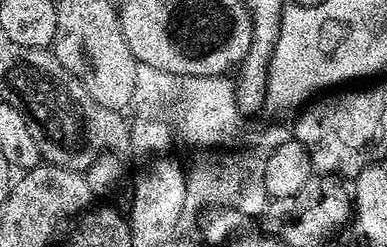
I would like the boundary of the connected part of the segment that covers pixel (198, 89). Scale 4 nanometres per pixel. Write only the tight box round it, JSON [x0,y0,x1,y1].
[136,64,290,217]

